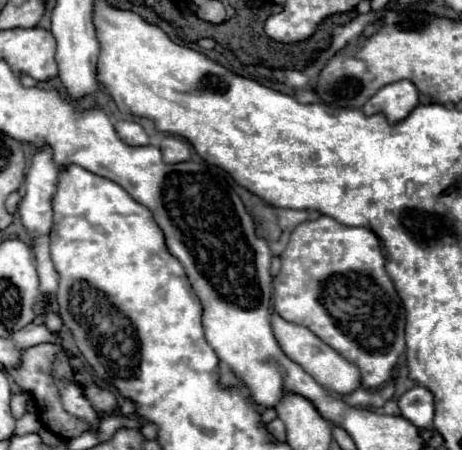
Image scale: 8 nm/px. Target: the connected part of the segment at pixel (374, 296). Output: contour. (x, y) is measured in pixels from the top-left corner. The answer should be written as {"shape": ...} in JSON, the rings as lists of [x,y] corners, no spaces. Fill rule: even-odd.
{"shape":[[[320,216],[312,222],[302,222],[290,234],[284,250],[282,270],[274,278],[274,310],[288,322],[310,328],[322,342],[334,348],[348,362],[356,364],[362,378],[362,388],[378,388],[392,378],[398,358],[404,354],[404,306],[386,274],[386,258],[382,256],[380,240],[370,228],[350,228],[338,224],[330,216]]]}

